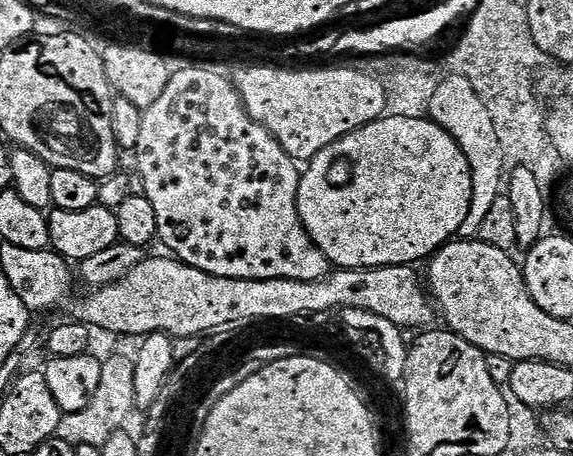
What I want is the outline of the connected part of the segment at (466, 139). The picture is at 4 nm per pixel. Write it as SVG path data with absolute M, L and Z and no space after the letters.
M448 75L439 80L437 90L434 91L431 104L430 119L434 120L455 139L461 146L467 161L471 166L473 178L473 202L469 208L469 218L461 226L459 236L463 238L478 237L485 222L486 215L501 195L499 176L504 171L504 154L501 142L495 129L495 117L492 109L487 109L485 101L479 97L476 86L466 75Z

